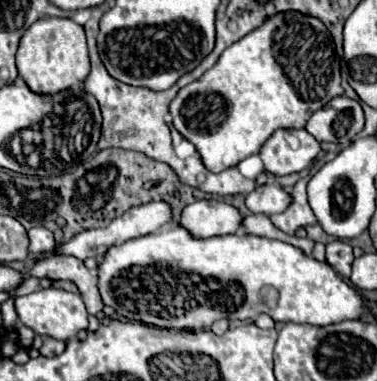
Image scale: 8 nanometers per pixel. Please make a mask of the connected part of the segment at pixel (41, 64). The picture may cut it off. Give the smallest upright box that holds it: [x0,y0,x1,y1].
[17,18,89,94]

